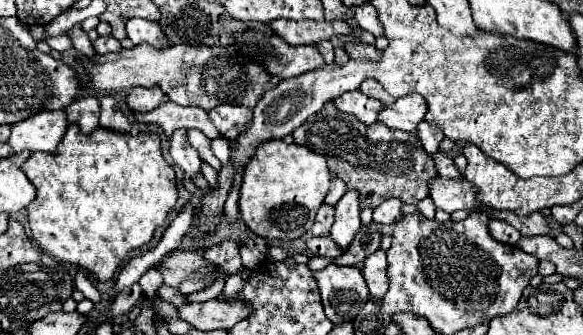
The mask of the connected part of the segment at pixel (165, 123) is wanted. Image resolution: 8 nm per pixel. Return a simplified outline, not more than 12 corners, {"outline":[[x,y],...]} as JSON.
{"outline":[[167,101],[149,113],[135,113],[139,123],[159,125],[167,141],[177,129],[219,137],[207,113]]}

